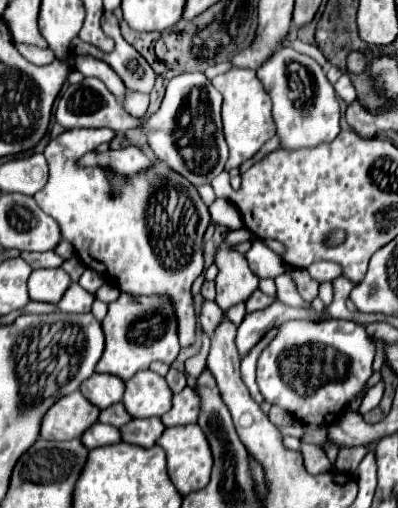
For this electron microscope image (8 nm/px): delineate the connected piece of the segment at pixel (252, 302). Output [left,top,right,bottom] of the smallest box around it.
[246,289,276,313]

